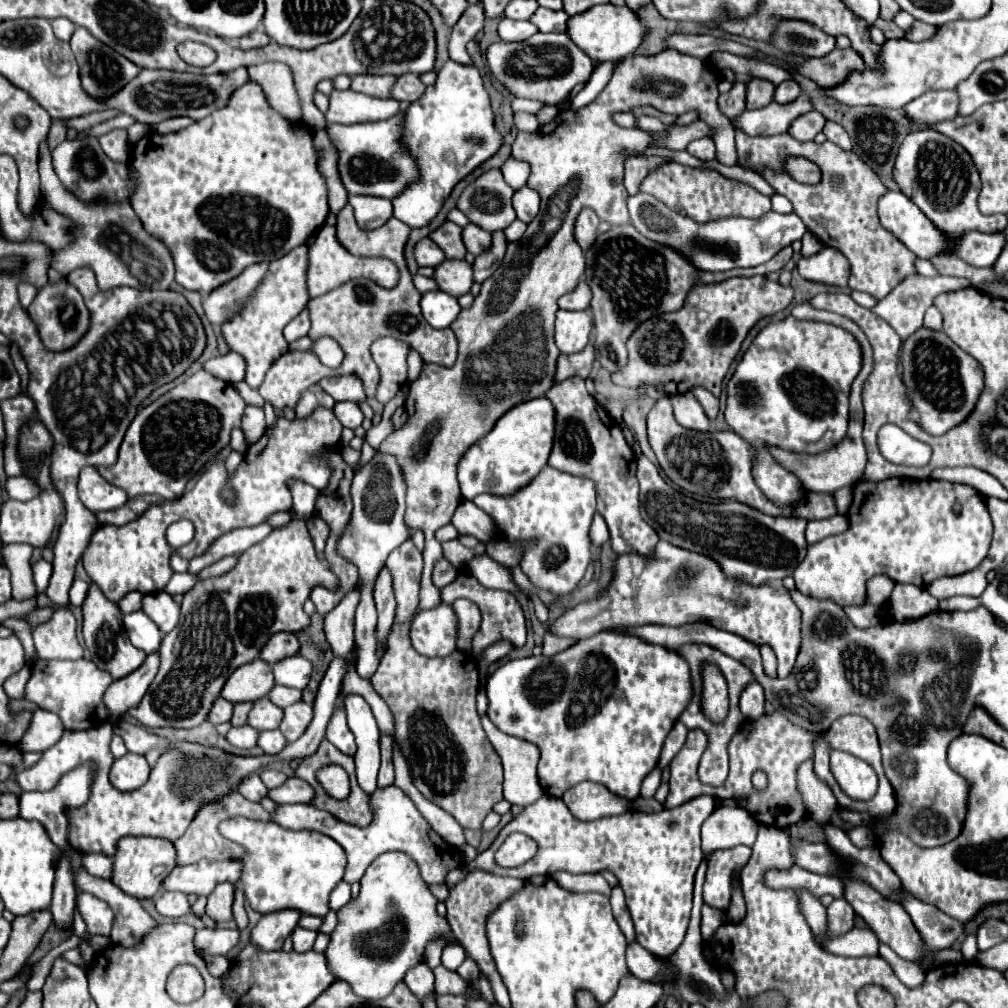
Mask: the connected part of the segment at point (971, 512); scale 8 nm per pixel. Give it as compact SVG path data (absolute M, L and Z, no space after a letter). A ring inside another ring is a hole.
M888 478L882 482L866 482L866 496L862 498L862 480L854 484L852 504L848 510L848 530L813 545L808 545L806 558L794 570L796 588L816 600L832 600L840 608L866 604L866 582L872 576L884 574L898 584L914 584L926 588L930 582L942 576L958 576L976 568L988 552L992 540L992 522L986 512L982 496L964 484L950 484L940 480L904 480ZM954 504L960 504L960 512L954 512Z

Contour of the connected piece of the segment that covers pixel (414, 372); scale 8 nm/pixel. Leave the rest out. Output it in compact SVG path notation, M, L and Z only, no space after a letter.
M410 348L410 354L408 354L408 380L410 380L410 382L416 380L420 368L422 368L422 358L420 358L420 354L416 354L416 350Z

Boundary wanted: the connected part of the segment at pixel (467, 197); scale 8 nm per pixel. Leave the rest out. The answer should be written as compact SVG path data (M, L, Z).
M488 170L462 190L456 208L488 232L504 230L516 218L510 200L512 194L514 190L506 184L502 172Z

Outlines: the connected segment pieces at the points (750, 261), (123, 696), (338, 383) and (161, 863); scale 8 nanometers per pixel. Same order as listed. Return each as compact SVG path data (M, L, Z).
M642 192L628 198L628 210L630 210L632 224L636 226L640 234L660 244L668 244L676 248L696 268L708 270L708 272L724 272L724 270L738 268L738 266L746 268L746 266L764 264L772 256L776 256L776 252L780 252L784 246L790 246L794 240L800 240L806 232L806 226L794 212L778 214L774 210L760 216L758 220L724 218L724 220L716 220L708 224L696 224L694 220L672 212L658 198L650 194L642 194Z
M159 652L148 654L140 668L110 684L108 692L104 694L104 702L110 710L110 718L116 718L124 714L128 708L140 704L144 692L148 690L150 680L156 678L158 668L160 668Z
M358 376L324 378L324 380L320 380L320 386L322 386L324 392L328 392L336 402L340 402L340 400L354 400L354 402L366 400L364 384L360 384L360 378L358 378Z
M126 836L118 842L114 852L114 866L112 866L112 884L116 884L122 892L136 896L136 898L154 898L160 892L162 880L170 874L176 866L176 852L170 840L158 838L132 838Z

